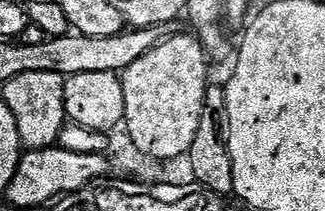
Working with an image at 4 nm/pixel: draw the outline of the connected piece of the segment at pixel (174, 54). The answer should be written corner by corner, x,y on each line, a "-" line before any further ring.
194,34
175,35
172,39
164,38
141,61
133,61
129,69
122,72
121,78
125,89
125,128
131,134
134,150
148,154
153,159
165,160
181,158
191,150
197,129
201,125
203,106
207,104
207,63
209,56
202,43

